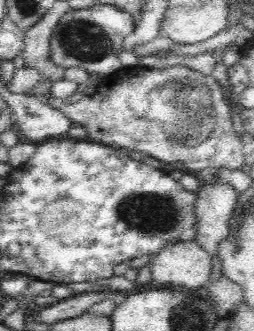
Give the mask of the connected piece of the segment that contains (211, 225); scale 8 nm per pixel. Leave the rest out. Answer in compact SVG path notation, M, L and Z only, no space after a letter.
M208 183L196 193L193 205L197 231L195 239L212 258L212 281L224 277L217 251L219 243L229 236L230 220L236 211L238 193L227 183Z

